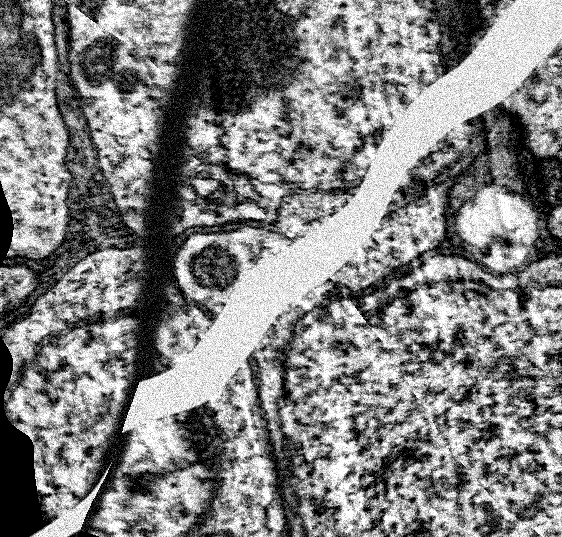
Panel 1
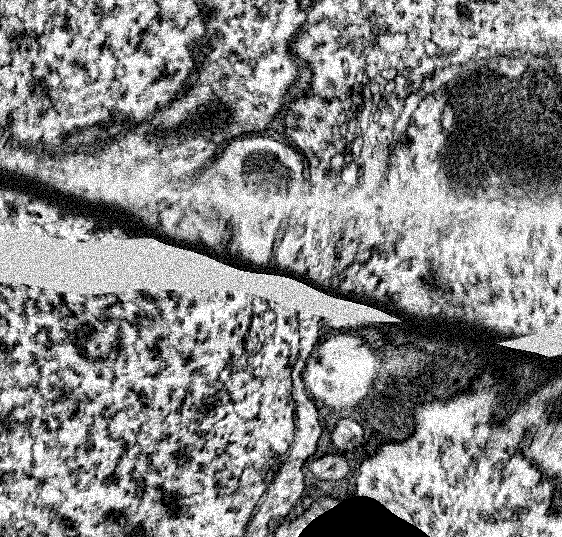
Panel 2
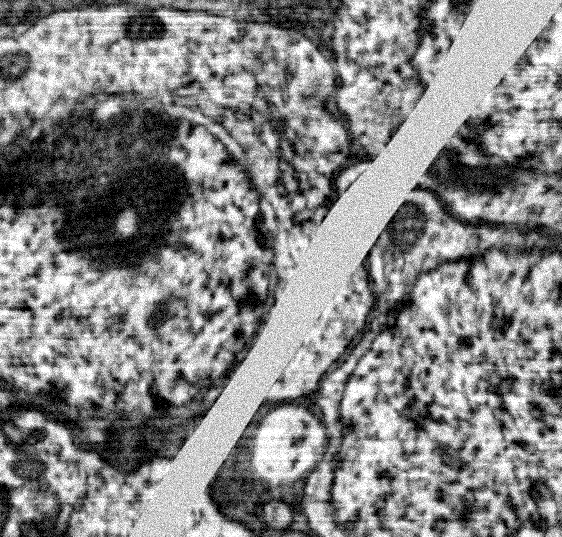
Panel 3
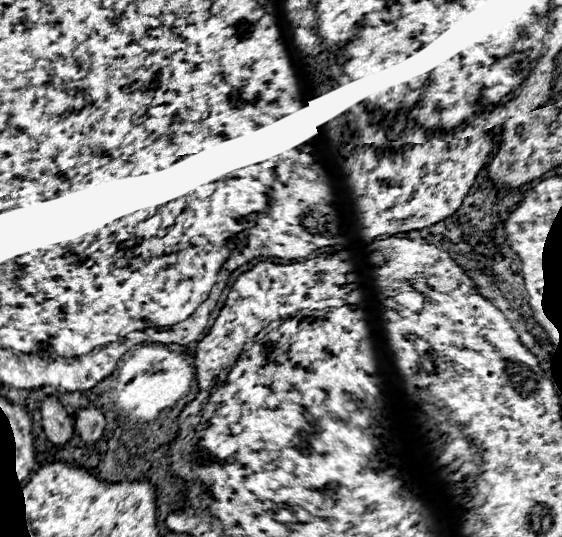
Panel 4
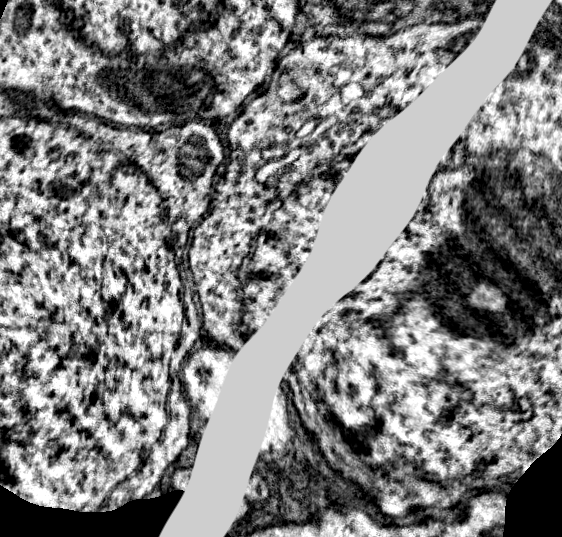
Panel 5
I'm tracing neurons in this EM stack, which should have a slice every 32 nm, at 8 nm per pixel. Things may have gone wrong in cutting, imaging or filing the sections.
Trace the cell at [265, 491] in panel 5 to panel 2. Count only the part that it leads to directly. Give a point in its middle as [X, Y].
[347, 435]

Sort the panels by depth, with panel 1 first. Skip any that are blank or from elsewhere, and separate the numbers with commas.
1, 2, 3, 4, 5

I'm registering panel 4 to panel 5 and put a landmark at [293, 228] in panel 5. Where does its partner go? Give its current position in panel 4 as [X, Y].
[326, 326]

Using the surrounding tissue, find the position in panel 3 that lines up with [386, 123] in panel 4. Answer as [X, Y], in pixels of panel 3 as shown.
[480, 137]

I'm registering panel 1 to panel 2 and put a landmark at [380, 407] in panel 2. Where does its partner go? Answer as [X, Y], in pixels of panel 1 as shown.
[537, 185]

